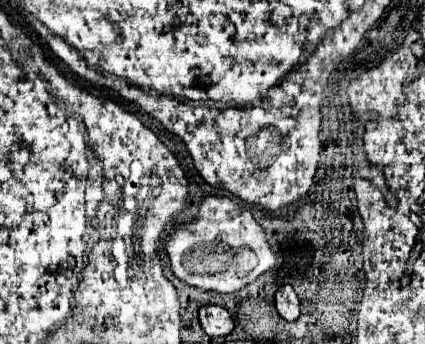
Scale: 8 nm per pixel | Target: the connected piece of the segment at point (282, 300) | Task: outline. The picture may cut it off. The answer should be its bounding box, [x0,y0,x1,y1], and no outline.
[276,285,300,321]

